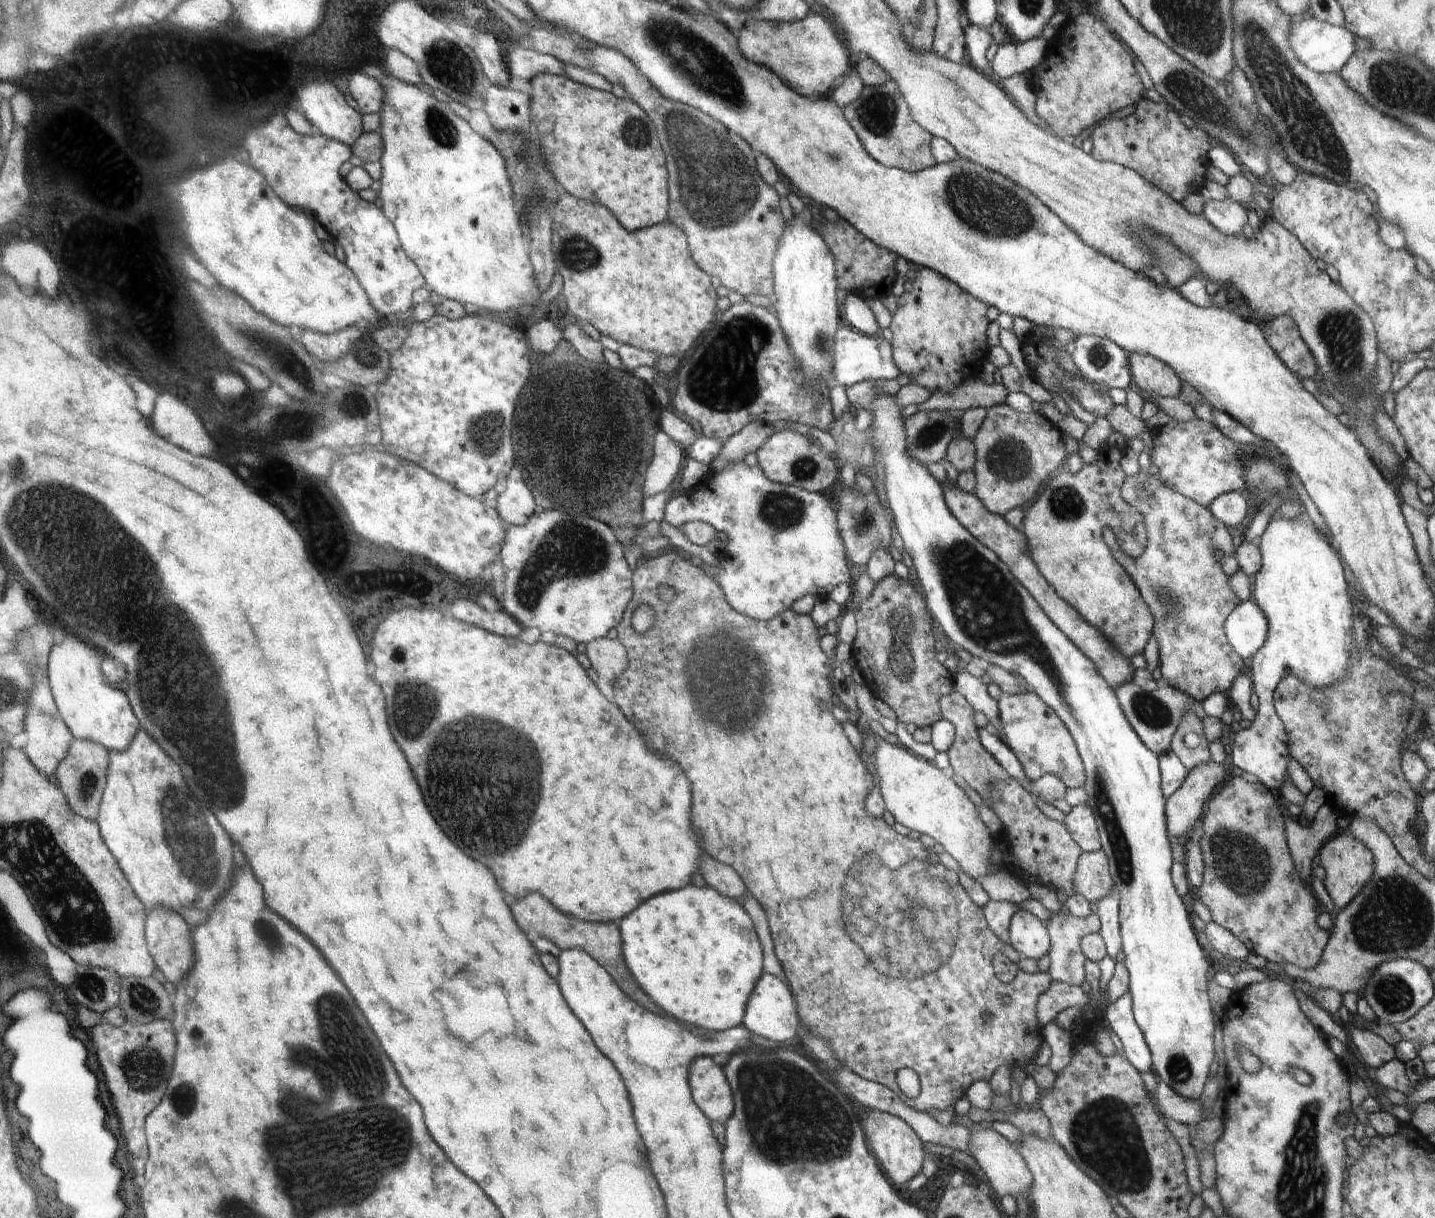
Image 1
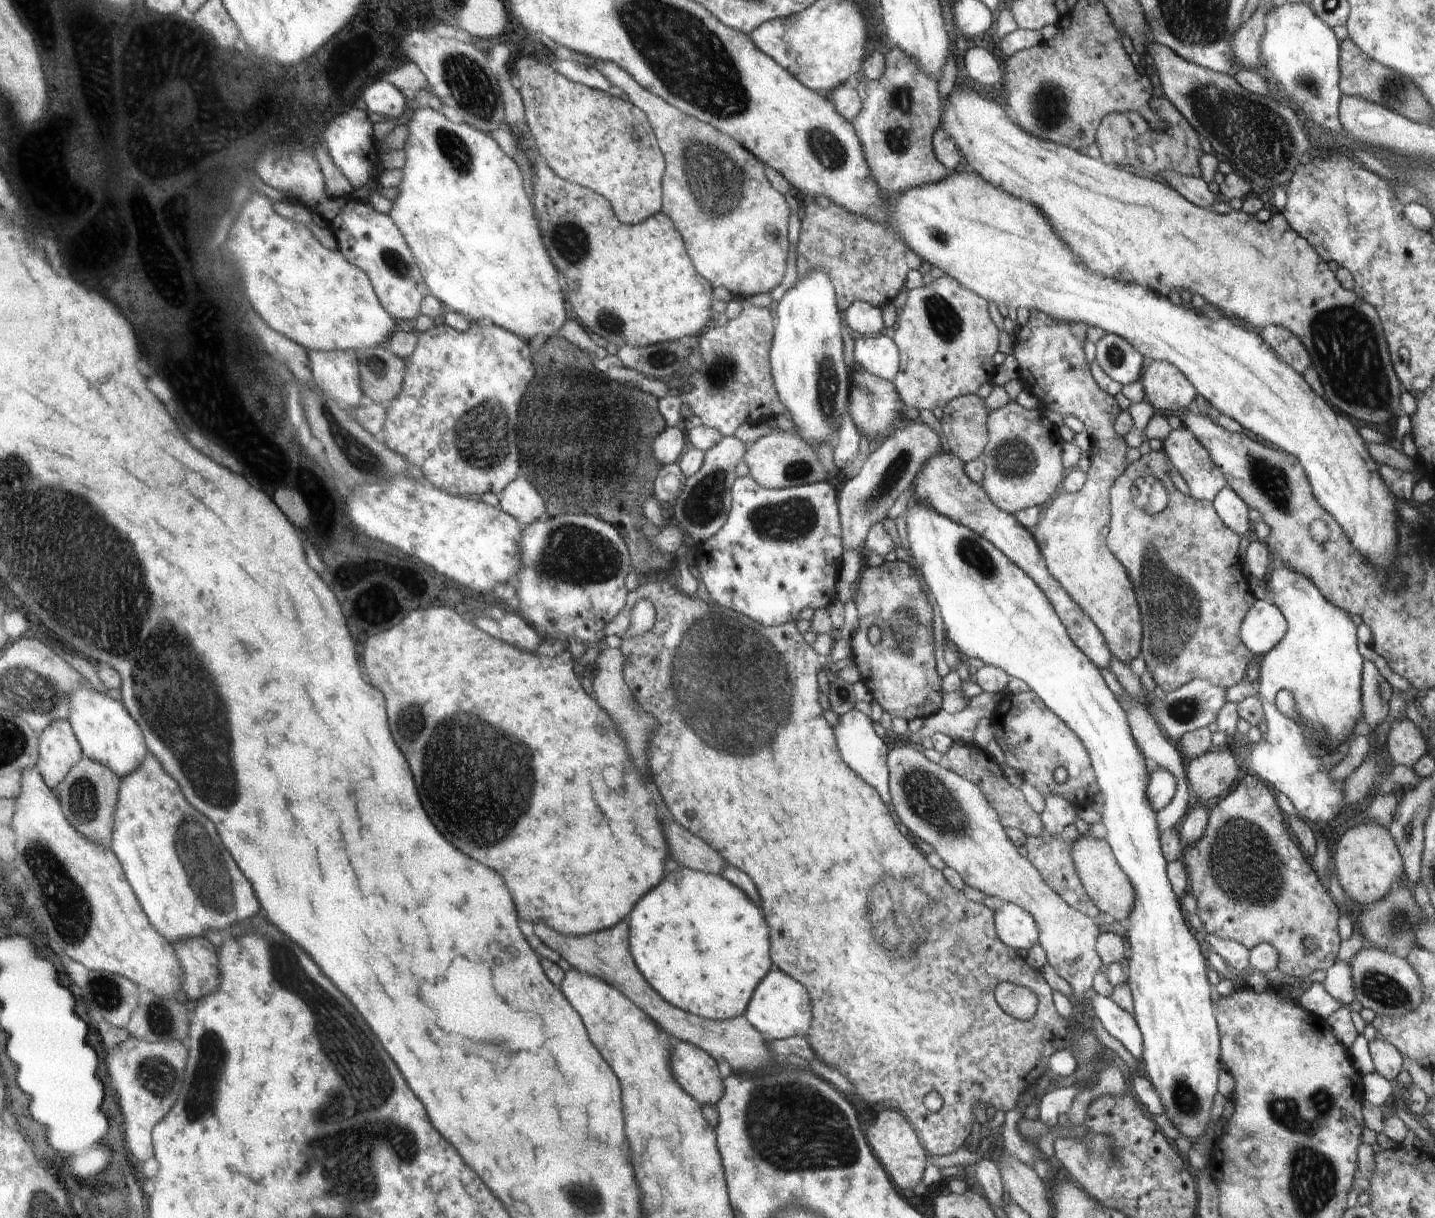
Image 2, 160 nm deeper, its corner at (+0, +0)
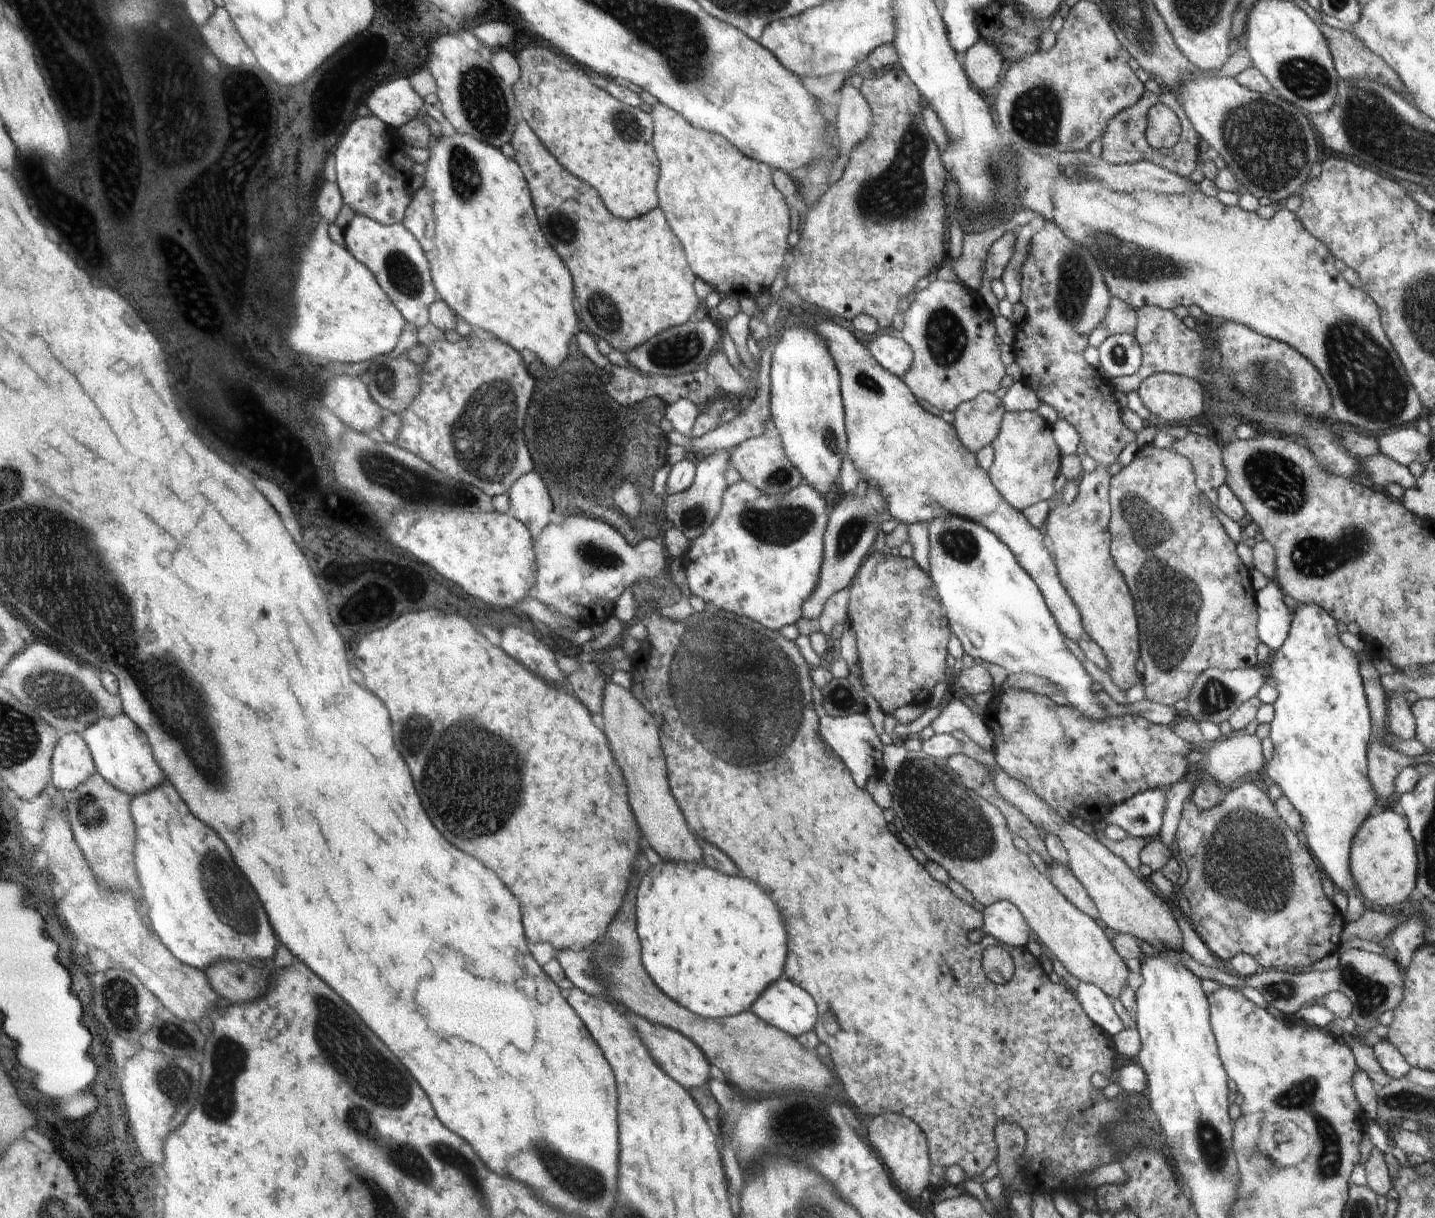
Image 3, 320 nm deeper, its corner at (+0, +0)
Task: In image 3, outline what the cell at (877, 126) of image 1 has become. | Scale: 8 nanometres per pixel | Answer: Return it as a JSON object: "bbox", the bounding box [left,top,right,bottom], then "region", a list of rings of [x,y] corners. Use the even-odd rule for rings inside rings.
{"bbox":[786,66,948,329],"region":[[[900,66],[886,69],[879,78],[865,78],[859,91],[872,112],[870,134],[852,150],[837,184],[830,186],[816,206],[802,210],[801,238],[791,248],[786,286],[841,323],[848,324],[858,314],[868,314],[882,329],[892,324],[900,296],[914,290],[922,276],[932,279],[930,272],[946,258],[944,184],[948,172],[922,119],[924,96]]]}

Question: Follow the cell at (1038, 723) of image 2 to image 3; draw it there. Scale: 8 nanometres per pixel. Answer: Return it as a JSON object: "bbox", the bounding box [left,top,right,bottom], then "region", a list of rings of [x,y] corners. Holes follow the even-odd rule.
{"bbox":[982,690,1204,824],"region":[[[1008,690],[996,694],[986,706],[982,720],[988,730],[994,733],[993,754],[1001,770],[1028,786],[1051,808],[1065,808],[1071,819],[1081,818],[1092,824],[1106,818],[1112,806],[1144,790],[1169,790],[1185,778],[1188,753],[1204,748],[1182,740],[1168,726],[1153,724],[1138,716],[1126,714],[1094,722],[1088,716],[1082,716],[1078,710],[1072,710],[1068,705],[1058,706],[1048,696],[1034,694],[1030,690]]]}

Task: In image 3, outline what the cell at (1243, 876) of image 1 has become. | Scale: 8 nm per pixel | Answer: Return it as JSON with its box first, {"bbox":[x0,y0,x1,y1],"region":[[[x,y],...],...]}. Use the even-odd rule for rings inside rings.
{"bbox":[1175,778,1346,972],"region":[[[1256,778],[1252,782],[1244,782],[1238,788],[1232,791],[1230,790],[1230,792],[1226,793],[1226,797],[1222,802],[1218,806],[1214,806],[1212,810],[1198,810],[1198,806],[1187,799],[1184,802],[1175,836],[1176,842],[1178,842],[1180,858],[1182,858],[1182,862],[1184,862],[1188,869],[1188,880],[1186,880],[1186,884],[1183,884],[1180,890],[1180,893],[1186,897],[1190,904],[1188,920],[1210,953],[1216,954],[1221,960],[1230,960],[1232,956],[1244,952],[1245,954],[1250,954],[1256,960],[1260,969],[1274,968],[1301,972],[1302,970],[1309,970],[1318,960],[1337,952],[1341,940],[1343,940],[1342,932],[1344,932],[1346,920],[1337,906],[1328,900],[1324,894],[1318,864],[1314,862],[1309,848],[1298,840],[1297,834],[1278,815],[1275,804],[1267,796],[1265,782],[1263,780]]]}

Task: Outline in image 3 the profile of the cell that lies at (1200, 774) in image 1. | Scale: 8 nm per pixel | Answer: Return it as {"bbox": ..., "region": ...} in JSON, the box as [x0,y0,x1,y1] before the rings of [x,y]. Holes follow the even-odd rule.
{"bbox":[1200,734,1266,786],"region":[[[1234,734],[1232,738],[1216,740],[1204,747],[1204,754],[1207,758],[1200,767],[1219,786],[1230,786],[1243,776],[1261,779],[1261,773],[1263,773],[1266,766],[1261,740],[1256,735]]]}

